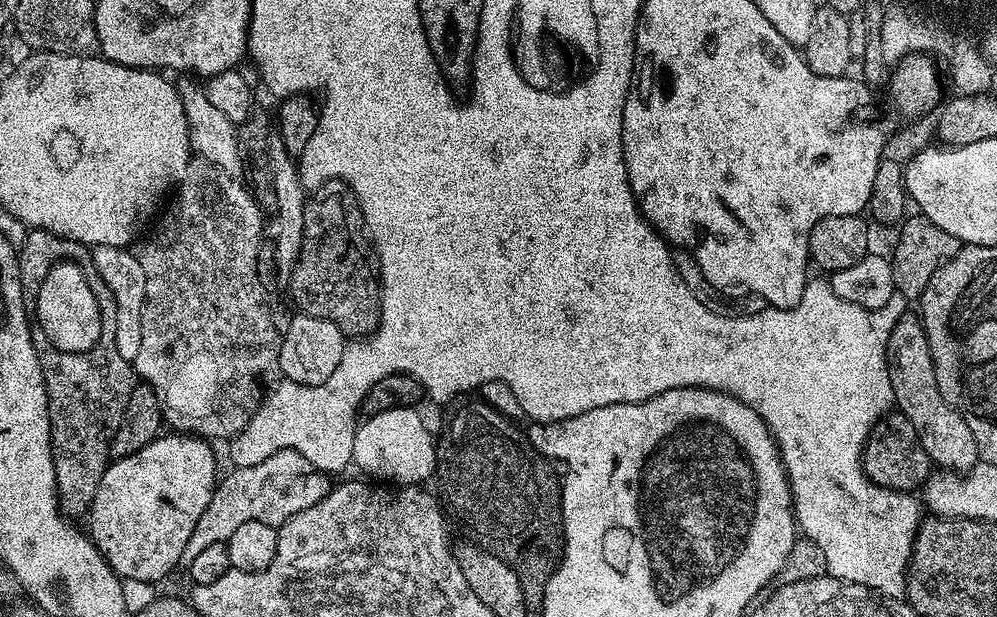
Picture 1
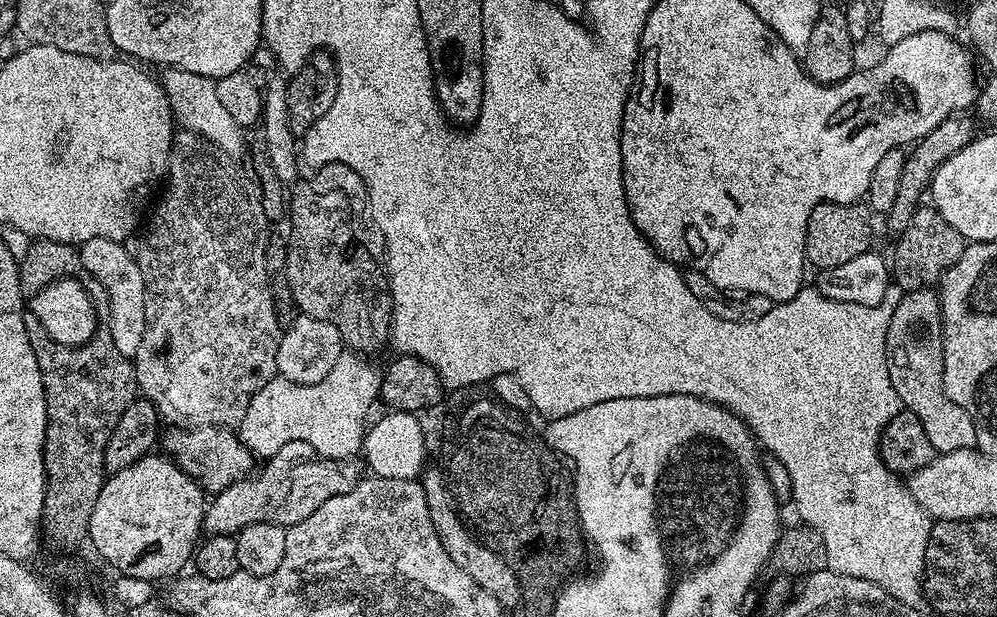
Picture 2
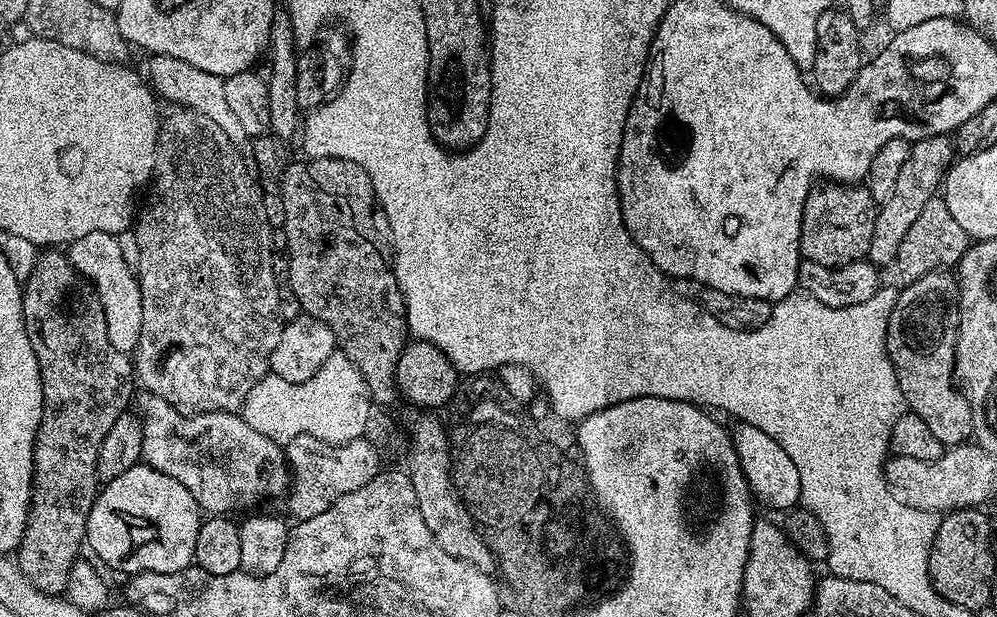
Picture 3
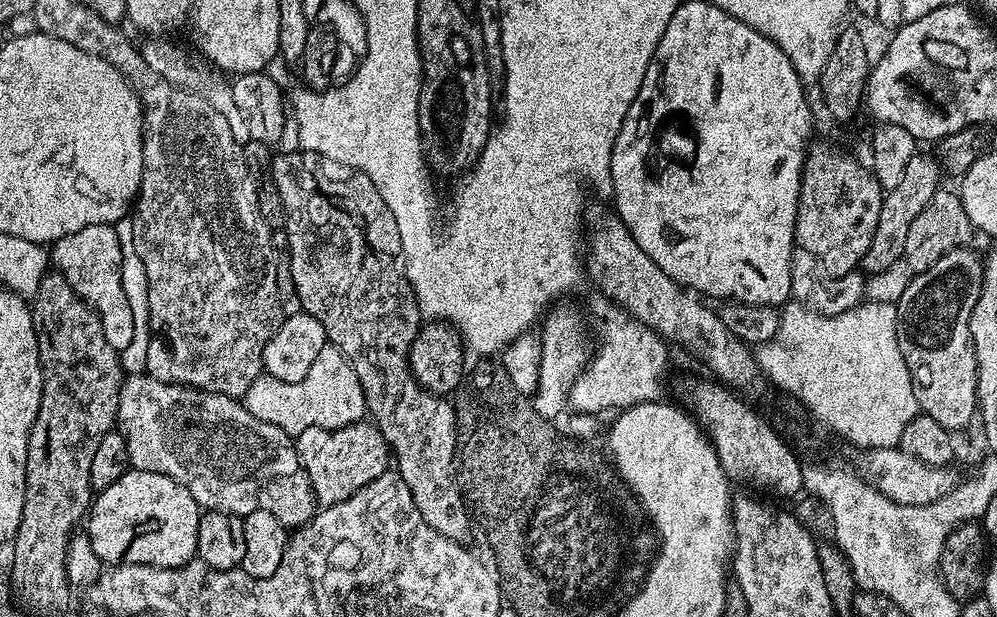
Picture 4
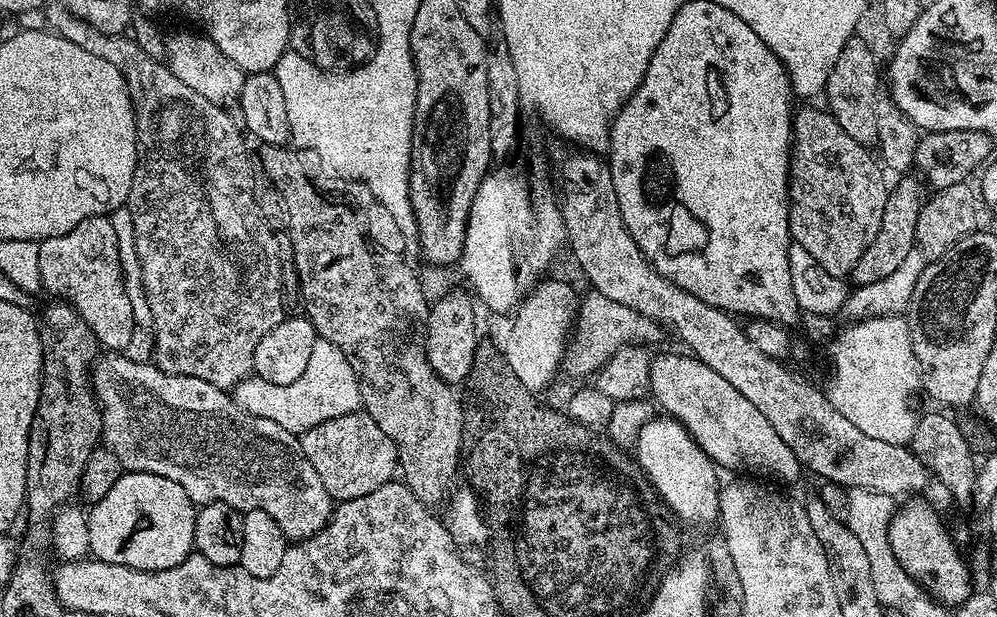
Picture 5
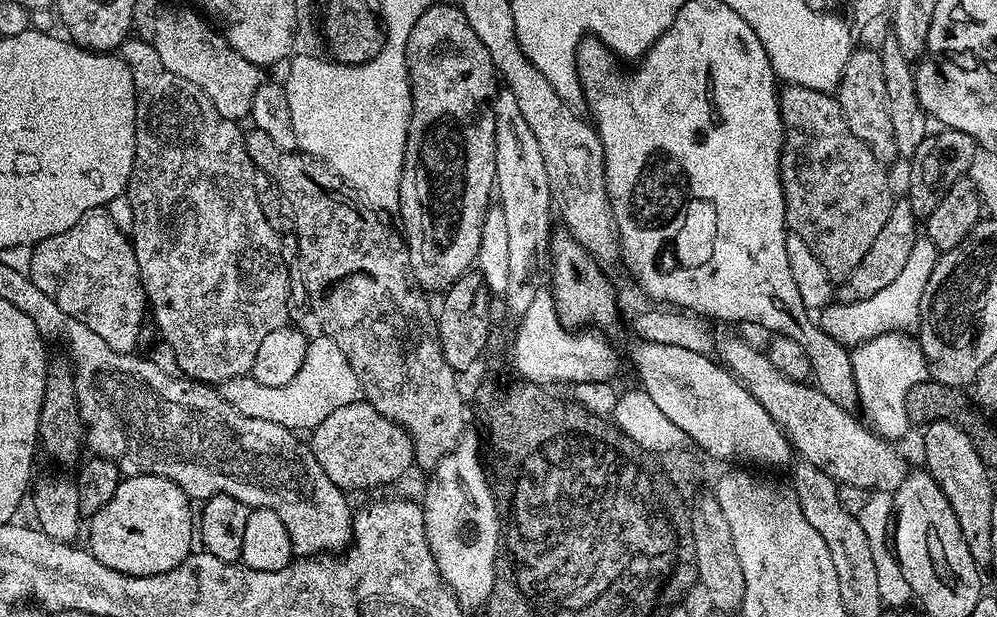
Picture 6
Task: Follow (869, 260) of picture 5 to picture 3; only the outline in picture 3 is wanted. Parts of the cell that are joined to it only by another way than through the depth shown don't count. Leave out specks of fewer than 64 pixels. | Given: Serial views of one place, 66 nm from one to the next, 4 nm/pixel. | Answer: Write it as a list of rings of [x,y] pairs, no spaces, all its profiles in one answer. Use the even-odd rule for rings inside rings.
[[[931,136],[922,138],[912,144],[906,163],[898,174],[894,185],[894,194],[886,198],[876,210],[874,234],[870,238],[870,250],[867,259],[879,268],[891,267],[896,261],[898,249],[902,247],[902,238],[906,238],[910,226],[918,219],[922,206],[937,195],[942,184],[942,177],[954,163],[954,144],[948,136]]]

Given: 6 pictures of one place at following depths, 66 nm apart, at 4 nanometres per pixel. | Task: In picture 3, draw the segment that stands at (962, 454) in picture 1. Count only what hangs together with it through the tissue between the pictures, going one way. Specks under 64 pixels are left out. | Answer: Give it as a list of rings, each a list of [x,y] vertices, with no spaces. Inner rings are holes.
[[[951,271],[926,274],[899,289],[886,334],[888,357],[896,367],[905,405],[922,418],[922,422],[930,426],[934,438],[946,446],[965,443],[973,435],[968,399],[954,379],[960,310],[956,306],[948,308],[948,304],[955,305],[957,300],[958,280]]]

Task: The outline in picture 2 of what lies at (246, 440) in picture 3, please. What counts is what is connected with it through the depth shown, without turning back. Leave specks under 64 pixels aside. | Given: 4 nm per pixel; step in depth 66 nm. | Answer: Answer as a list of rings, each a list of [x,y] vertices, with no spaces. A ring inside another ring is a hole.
[[[202,426],[201,428],[183,429],[173,427],[165,436],[163,433],[162,448],[171,459],[176,461],[177,466],[184,473],[192,477],[208,494],[226,490],[226,486],[246,478],[254,468],[252,453],[248,451],[232,428]]]

